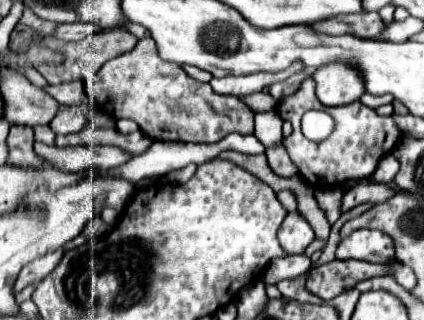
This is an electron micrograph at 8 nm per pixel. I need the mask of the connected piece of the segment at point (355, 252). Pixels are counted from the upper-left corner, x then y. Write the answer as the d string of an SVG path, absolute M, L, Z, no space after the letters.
M361 229L343 241L337 249L337 259L361 259L371 263L391 263L395 259L395 245L383 231Z

